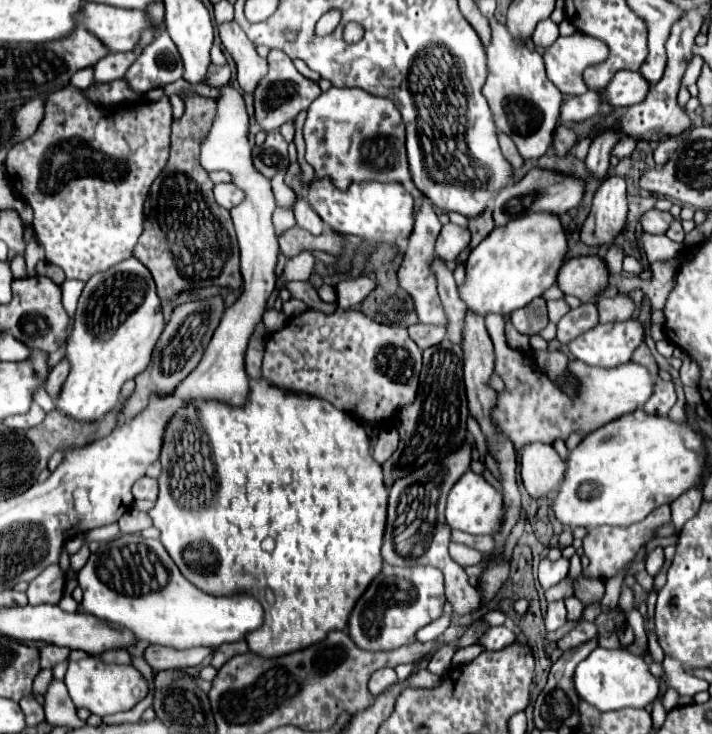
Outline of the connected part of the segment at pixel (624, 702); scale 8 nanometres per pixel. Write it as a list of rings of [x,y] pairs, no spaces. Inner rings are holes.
[[[596,647],[576,667],[574,683],[576,683],[578,695],[600,711],[614,711],[614,709],[624,709],[624,707],[646,707],[656,699],[660,691],[658,679],[650,673],[644,659],[624,649]]]

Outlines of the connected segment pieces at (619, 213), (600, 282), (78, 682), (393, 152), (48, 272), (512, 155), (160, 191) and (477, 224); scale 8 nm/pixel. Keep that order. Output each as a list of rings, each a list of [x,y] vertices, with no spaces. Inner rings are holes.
[[[608,177],[594,195],[592,211],[580,229],[588,247],[610,245],[624,231],[628,217],[624,177]]]
[[[602,255],[574,257],[558,273],[558,287],[564,295],[574,295],[582,303],[594,301],[610,281],[610,271]]]
[[[98,657],[70,661],[64,683],[76,707],[84,707],[100,717],[130,711],[138,701],[148,695],[148,681],[134,665],[106,665]]]
[[[346,87],[324,91],[308,107],[304,141],[306,161],[314,167],[316,177],[328,177],[340,191],[362,181],[406,183],[412,179],[406,157],[402,115],[388,97],[376,97],[362,89]]]
[[[46,259],[37,264],[36,274],[38,276],[46,276],[50,279],[56,279],[56,283],[58,283],[58,285],[62,285],[62,283],[64,283],[64,279],[66,279],[66,277],[64,277],[64,271]]]
[[[496,131],[496,137],[498,137],[498,143],[500,143],[500,149],[502,149],[504,157],[512,163],[512,167],[514,167],[514,169],[518,169],[518,167],[522,165],[522,157],[518,155],[514,141],[512,141],[506,133],[502,133],[502,131]]]
[[[188,97],[186,111],[172,123],[172,151],[166,169],[154,181],[146,199],[146,227],[134,249],[152,273],[160,299],[170,299],[184,289],[220,285],[240,287],[240,251],[230,219],[212,195],[214,183],[200,165],[200,143],[208,135],[216,117],[216,101],[208,97]]]
[[[488,209],[484,215],[480,215],[478,219],[468,221],[468,223],[470,223],[470,225],[468,225],[468,229],[470,229],[471,232],[471,241],[469,246],[470,249],[473,250],[488,236],[490,231],[492,231],[492,227],[494,227],[494,221],[492,221],[492,211]]]

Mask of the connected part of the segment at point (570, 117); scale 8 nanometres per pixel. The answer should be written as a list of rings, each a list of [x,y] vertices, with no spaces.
[[[588,91],[584,95],[568,99],[562,105],[560,119],[564,123],[584,123],[598,115],[598,107],[600,107],[600,97],[594,91]]]

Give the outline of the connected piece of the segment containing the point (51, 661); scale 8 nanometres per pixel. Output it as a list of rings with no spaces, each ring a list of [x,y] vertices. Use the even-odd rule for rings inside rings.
[[[44,645],[44,647],[40,647],[42,669],[52,669],[56,663],[66,661],[68,655],[70,655],[70,649],[66,649],[66,647],[58,647],[58,645]]]

